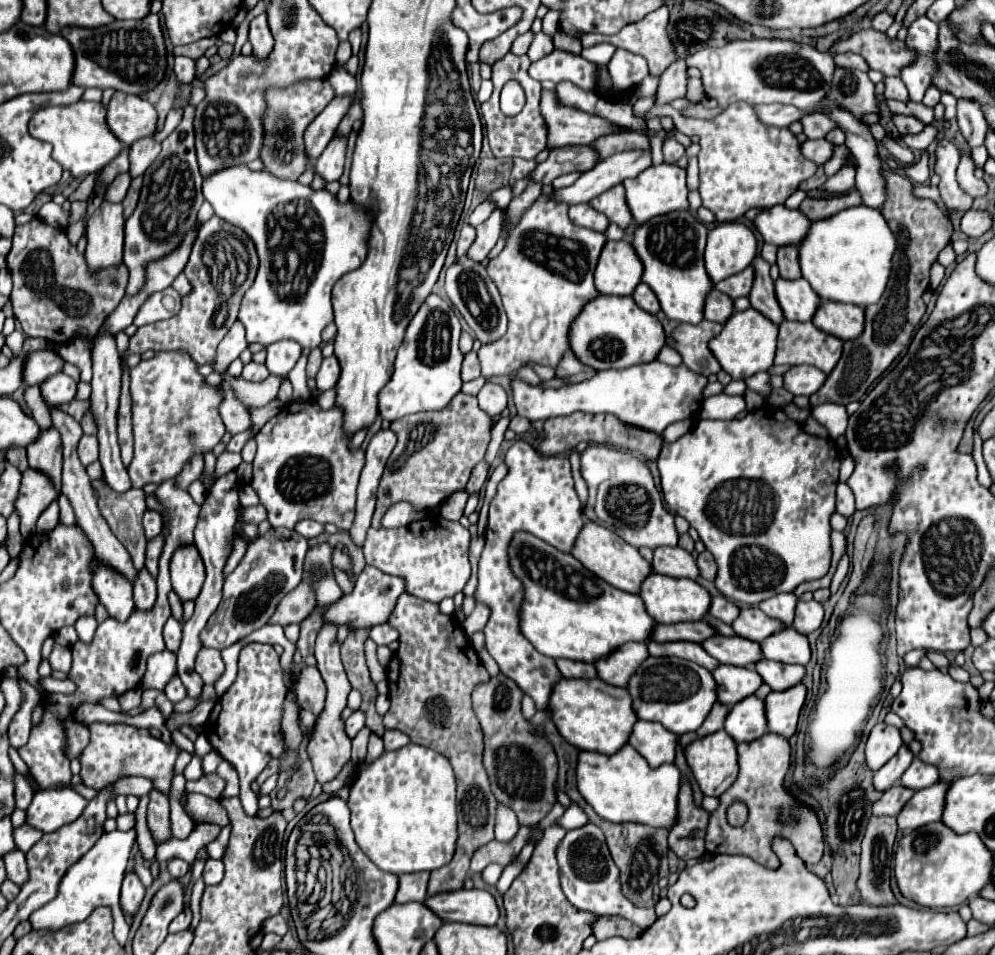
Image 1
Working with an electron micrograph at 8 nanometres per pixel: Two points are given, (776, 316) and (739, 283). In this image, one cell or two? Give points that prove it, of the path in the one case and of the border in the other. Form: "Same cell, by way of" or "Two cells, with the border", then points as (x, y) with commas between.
Two cells, with the border (748, 297), (750, 295), (751, 287), (753, 286), (755, 278), (755, 268), (752, 265)

